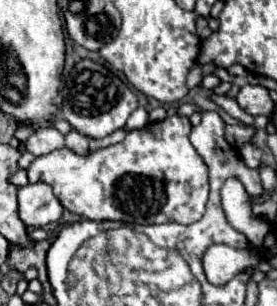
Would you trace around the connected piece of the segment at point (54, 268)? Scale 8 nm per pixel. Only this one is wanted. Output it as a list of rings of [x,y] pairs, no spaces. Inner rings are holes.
[[[82,220],[62,228],[60,236],[48,250],[48,276],[50,284],[66,284],[68,276],[68,262],[76,254],[76,250],[92,236],[100,232],[98,222]]]

